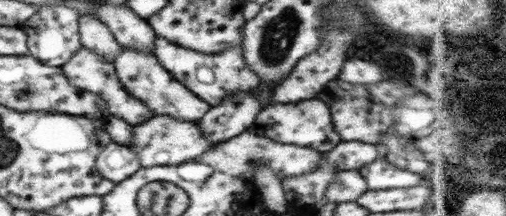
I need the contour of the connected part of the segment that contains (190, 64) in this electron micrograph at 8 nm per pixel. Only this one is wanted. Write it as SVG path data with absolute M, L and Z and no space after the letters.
M156 35L154 54L163 69L166 69L179 83L193 91L195 96L201 97L205 104L219 105L227 95L237 91L253 91L261 81L255 73L251 73L245 65L242 45L230 47L221 53L199 53L192 49L171 43L164 37Z

